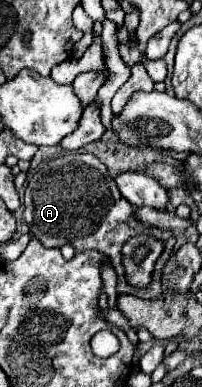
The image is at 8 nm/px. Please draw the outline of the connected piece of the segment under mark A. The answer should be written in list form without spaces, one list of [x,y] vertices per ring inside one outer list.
[[[66,154],[46,162],[38,170],[34,170],[24,192],[24,220],[28,222],[34,238],[38,238],[44,246],[50,248],[72,244],[76,252],[92,248],[102,254],[108,254],[118,274],[118,294],[156,298],[158,294],[142,294],[140,288],[130,286],[130,282],[126,280],[122,268],[122,246],[138,232],[150,234],[164,244],[164,252],[158,258],[158,266],[164,266],[176,246],[176,238],[170,230],[154,230],[144,224],[138,224],[130,216],[132,212],[134,208],[130,206],[130,202],[126,202],[126,198],[122,198],[116,182],[108,176],[106,166],[94,154]]]

